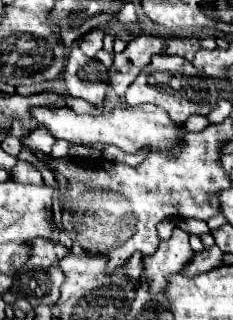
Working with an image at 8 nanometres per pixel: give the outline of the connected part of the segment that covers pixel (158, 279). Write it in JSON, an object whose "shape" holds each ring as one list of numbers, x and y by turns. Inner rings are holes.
{"shape":[[184,230,174,232,172,238,160,242,156,254,144,256,144,272,142,276,148,280,150,294,162,292,166,286,166,276,180,272,188,258,192,258,192,248,188,242,188,234]]}

